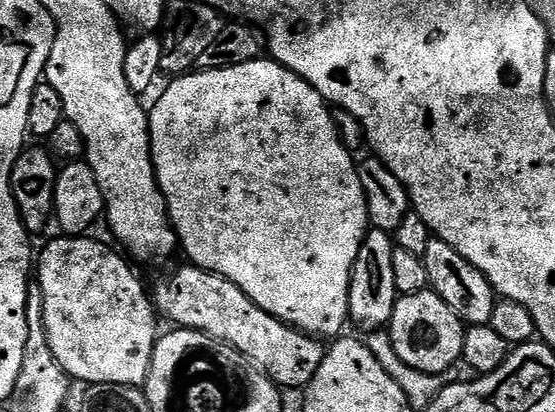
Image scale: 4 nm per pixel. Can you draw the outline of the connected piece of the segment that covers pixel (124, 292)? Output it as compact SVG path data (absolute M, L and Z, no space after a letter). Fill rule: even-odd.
M60 237L53 239L42 251L35 263L35 280L42 287L42 321L45 323L47 343L50 345L51 353L55 361L65 370L70 380L81 382L81 385L90 381L112 381L115 385L127 385L128 387L141 387L149 375L149 366L153 356L153 345L158 338L159 330L153 324L155 320L155 308L152 298L147 297L147 287L137 283L137 275L129 268L130 260L121 259L120 250L112 251L105 243L96 243L90 237Z

